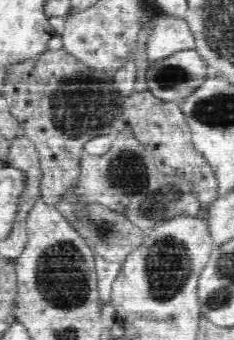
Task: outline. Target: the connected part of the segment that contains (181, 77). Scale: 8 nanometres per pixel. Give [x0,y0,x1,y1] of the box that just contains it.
[147,48,212,102]

